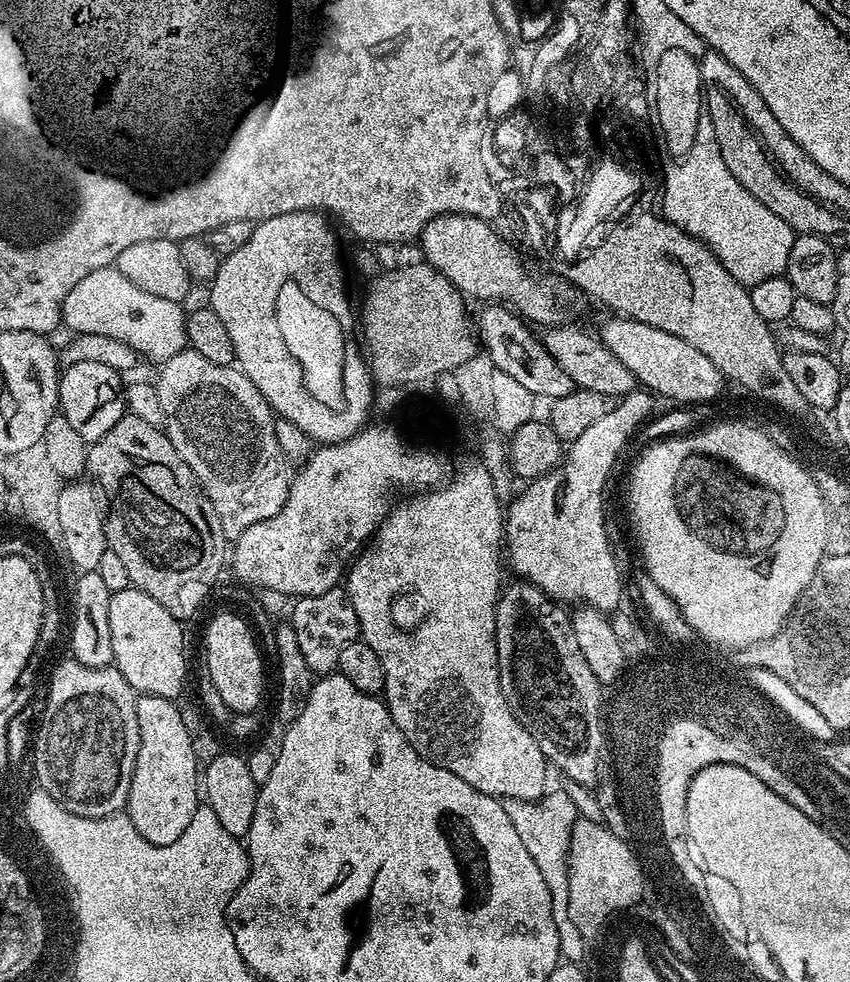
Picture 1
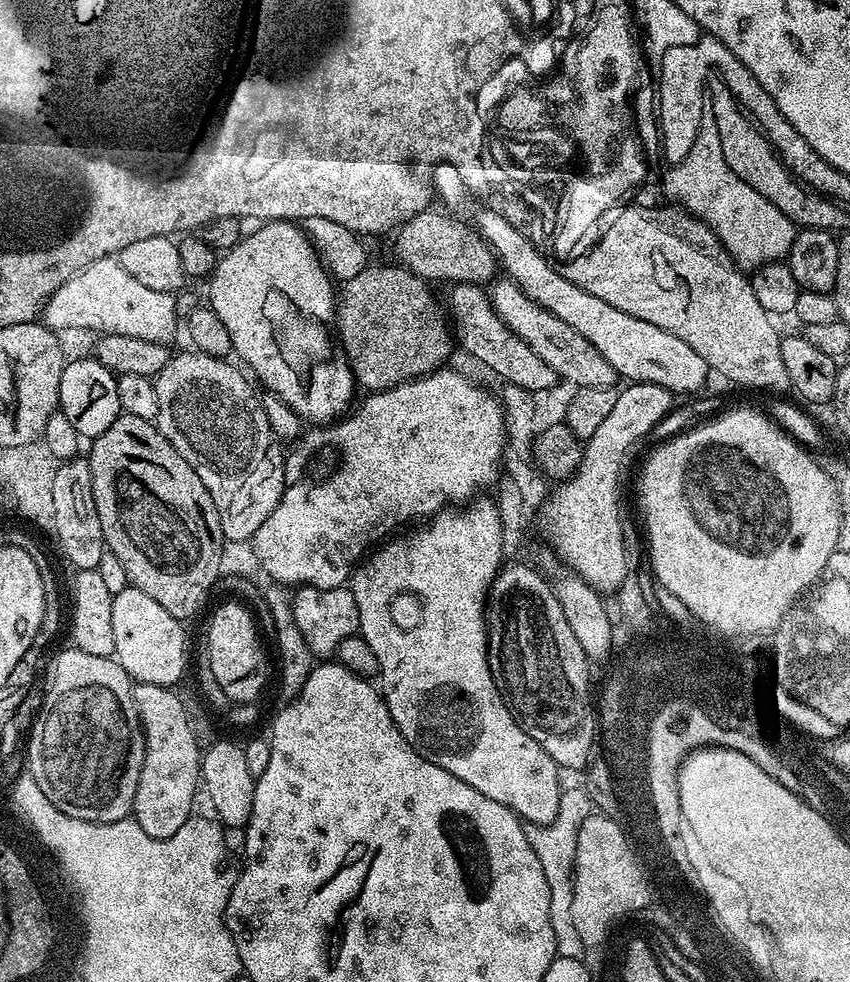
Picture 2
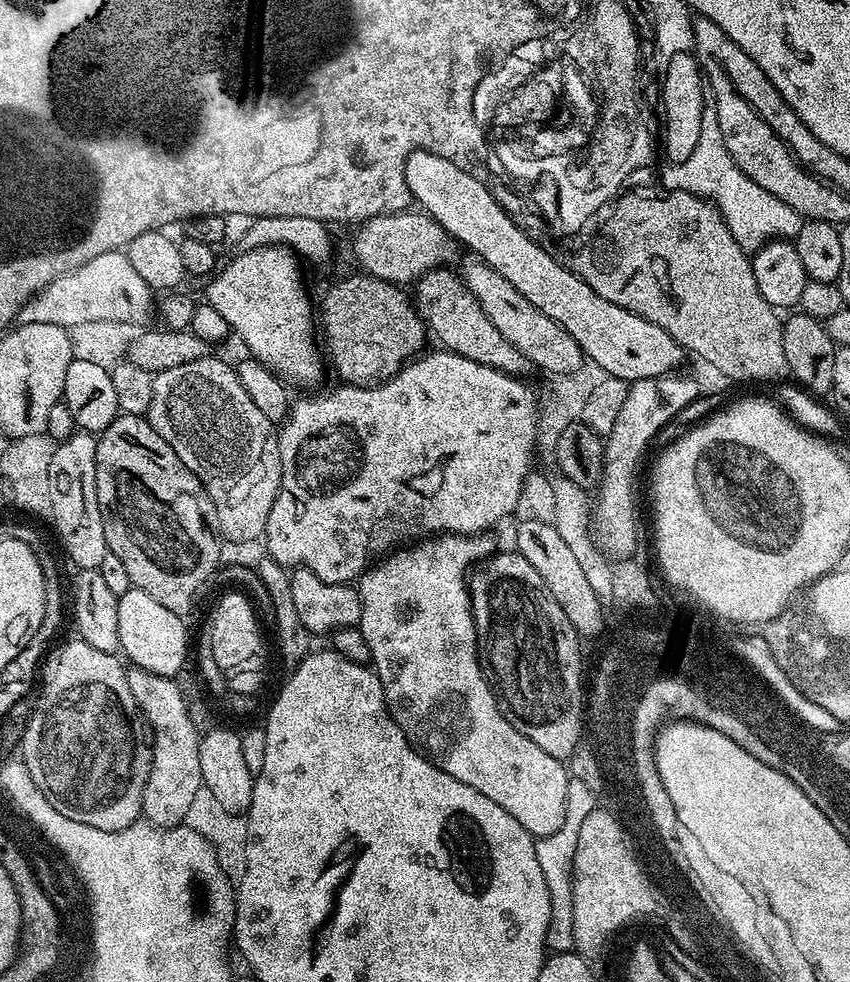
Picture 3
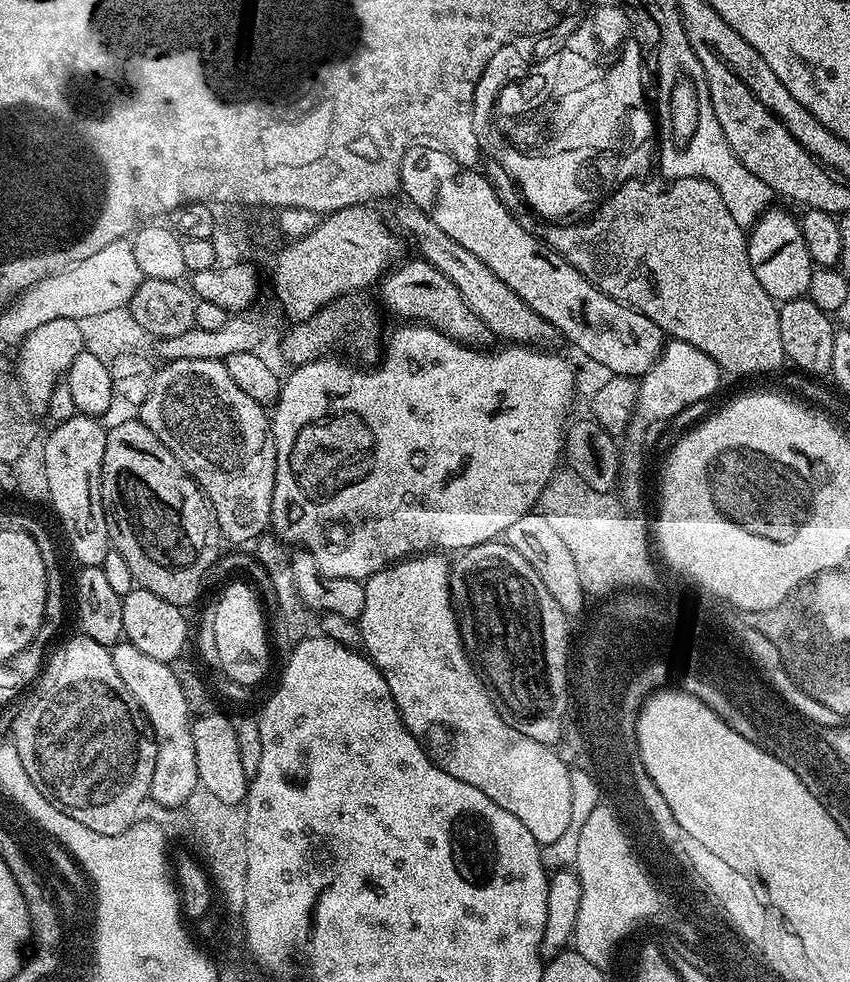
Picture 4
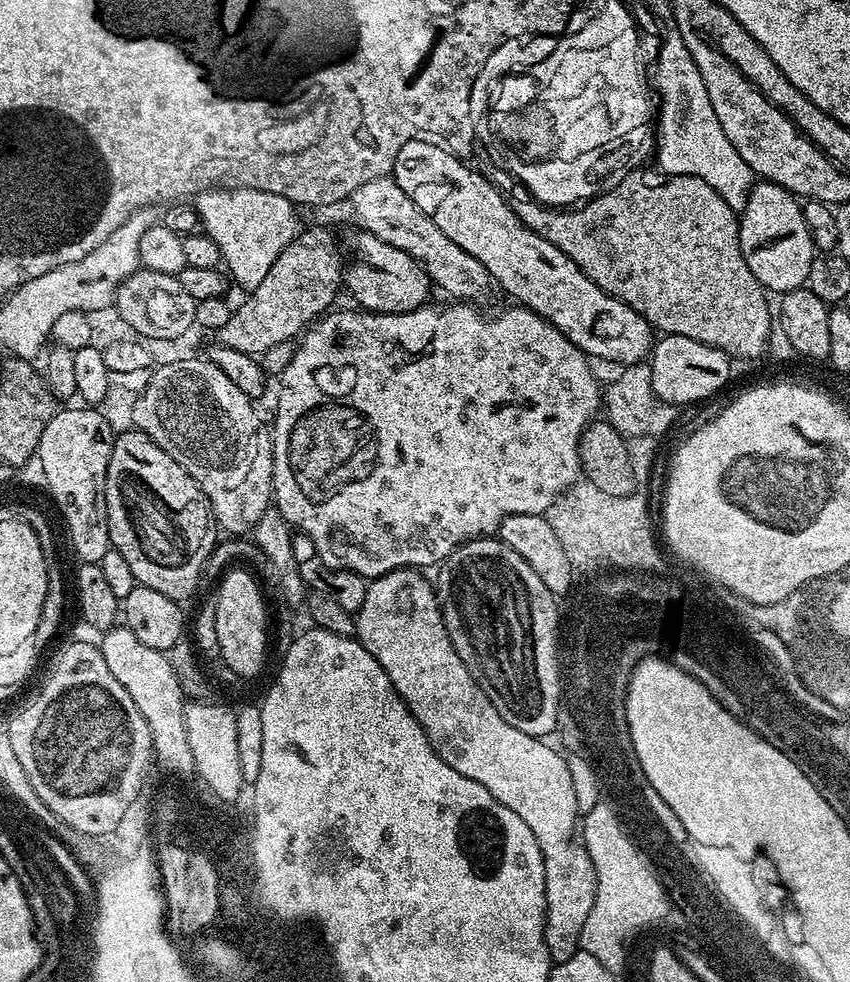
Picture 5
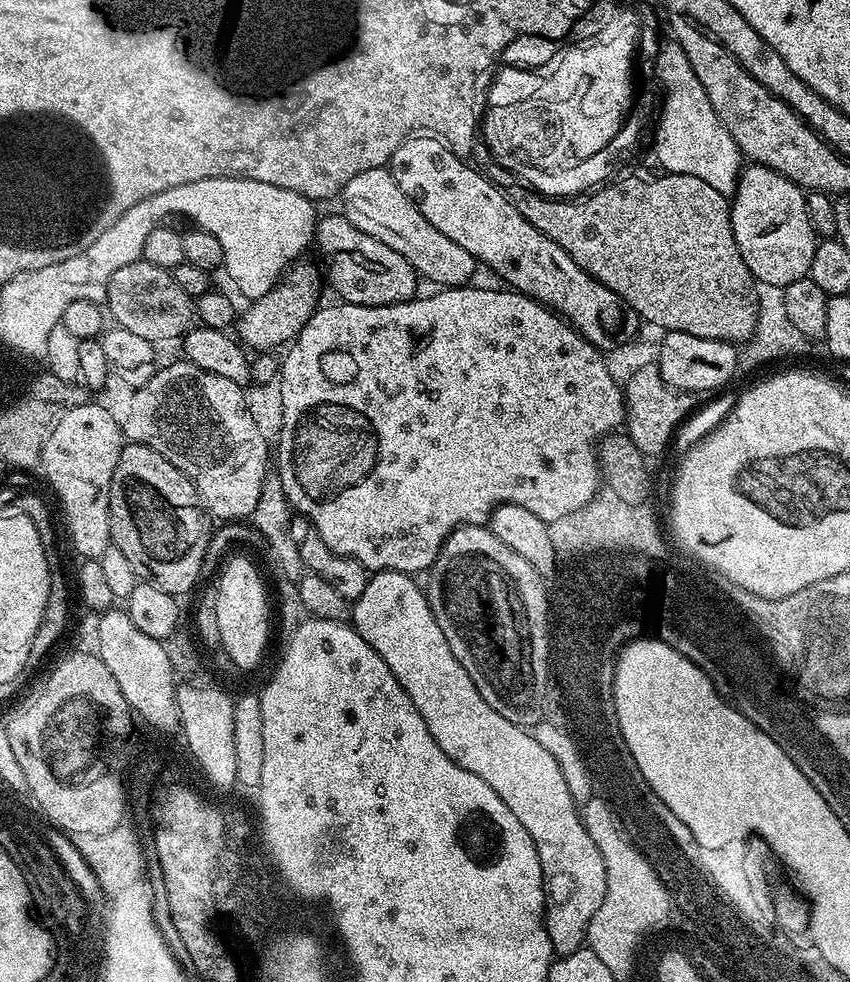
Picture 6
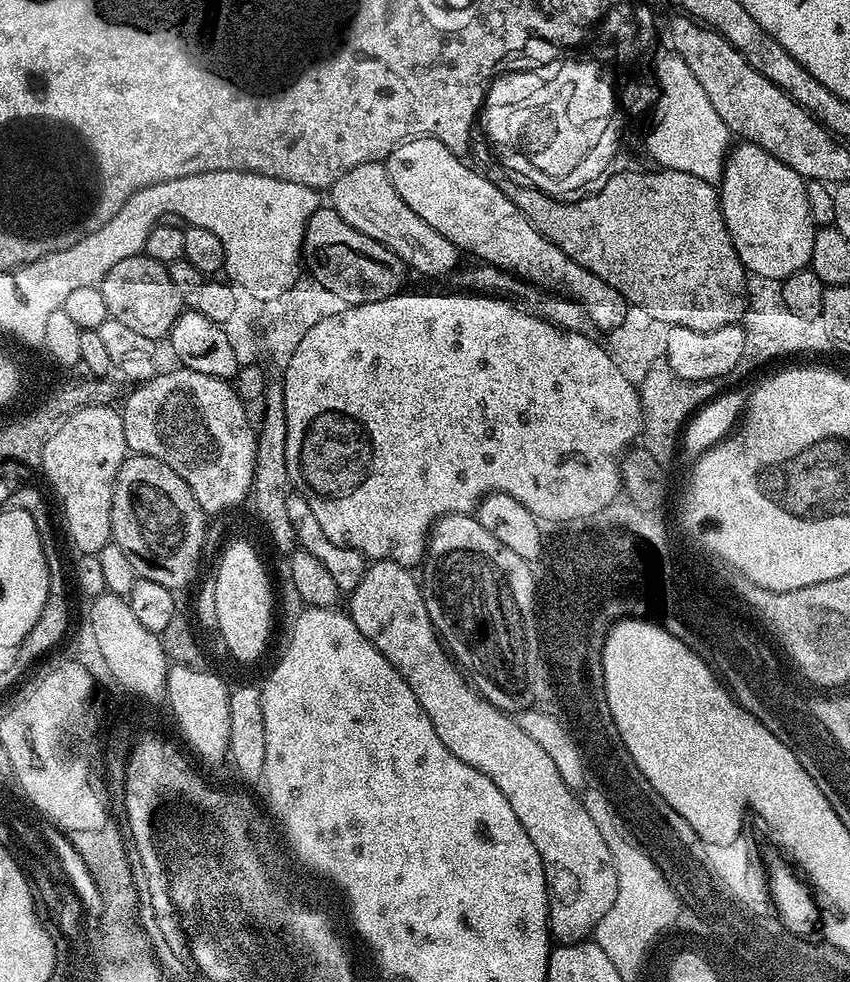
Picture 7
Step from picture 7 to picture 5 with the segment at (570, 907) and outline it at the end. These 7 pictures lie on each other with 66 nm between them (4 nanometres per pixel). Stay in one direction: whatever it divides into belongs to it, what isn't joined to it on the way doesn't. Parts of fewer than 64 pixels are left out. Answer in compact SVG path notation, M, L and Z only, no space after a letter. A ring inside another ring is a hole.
M400 568L396 572L387 572L384 576L375 577L369 583L366 590L366 602L362 602L360 611L355 613L356 618L356 634L355 639L360 641L360 644L369 652L372 657L378 662L378 666L382 666L386 670L386 674L390 678L390 682L394 686L394 690L398 690L398 694L404 699L404 704L414 714L414 718L418 722L418 726L422 726L422 730L426 734L426 738L430 742L430 746L445 760L450 766L454 766L454 770L458 770L458 774L466 774L466 778L474 778L474 782L478 782L482 786L486 786L486 790L490 790L490 794L494 794L494 798L498 802L502 802L502 806L506 806L510 810L514 810L514 814L518 814L518 818L522 818L522 822L526 822L526 826L530 826L530 834L534 834L534 838L538 842L538 846L544 855L544 881L546 882L546 914L544 915L544 941L546 942L546 950L548 956L552 959L553 965L566 962L566 958L570 958L580 948L580 935L582 934L582 926L586 923L586 918L589 917L590 908L594 906L595 900L595 870L591 864L590 854L580 842L572 844L572 839L576 840L578 836L578 814L576 818L576 809L578 803L575 800L574 782L571 781L570 770L564 761L561 753L557 751L551 743L545 742L543 739L531 736L530 734L522 734L522 730L514 730L514 726L510 726L510 722L506 722L502 718L502 714L498 714L498 710L494 710L494 706L490 702L490 698L486 698L486 694L478 686L478 682L470 674L470 670L462 662L462 658L458 658L458 654L454 650L454 646L448 637L448 631L444 625L444 619L440 613L440 600L437 597L435 587L430 583L429 577L421 574L419 571L410 568Z

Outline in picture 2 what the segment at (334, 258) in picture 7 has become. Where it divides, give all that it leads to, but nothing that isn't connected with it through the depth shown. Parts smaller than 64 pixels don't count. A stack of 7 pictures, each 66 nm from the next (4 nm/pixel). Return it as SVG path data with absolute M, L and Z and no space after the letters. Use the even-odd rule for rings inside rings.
M453 284L450 291L452 293L448 296L446 312L459 347L461 344L472 360L479 362L485 369L488 367L494 375L501 376L502 381L525 388L533 394L540 394L558 384L556 371L546 366L546 362L542 362L542 358L538 358L538 354L534 354L534 350L530 350L530 346L526 346L526 342L522 342L514 330L504 325L494 310L489 293L481 285Z

